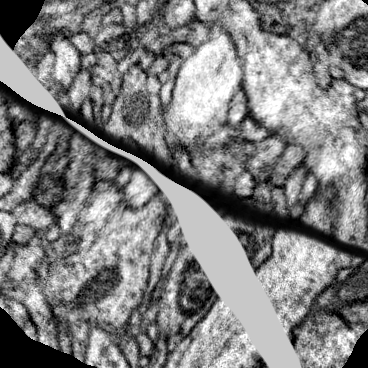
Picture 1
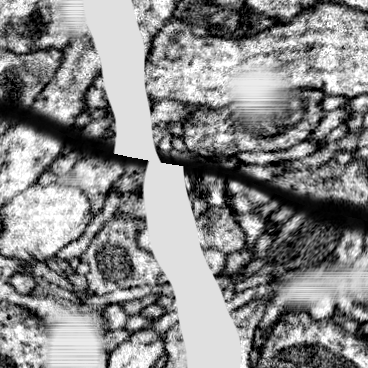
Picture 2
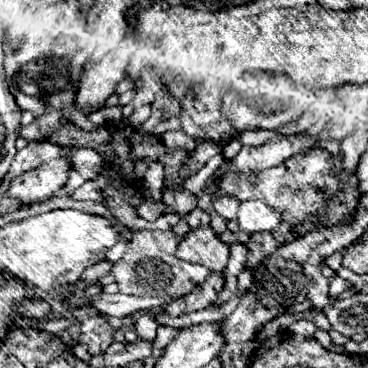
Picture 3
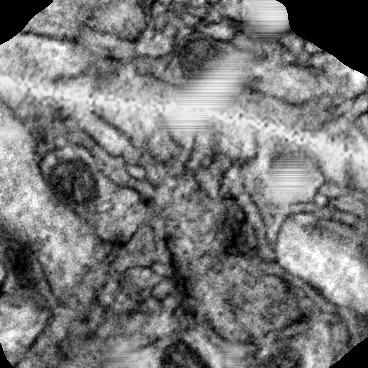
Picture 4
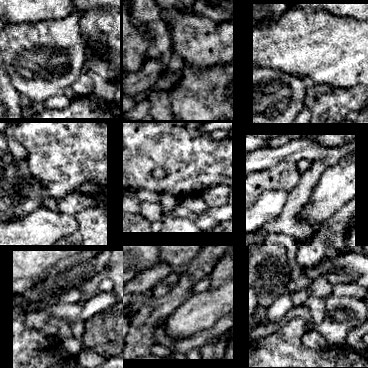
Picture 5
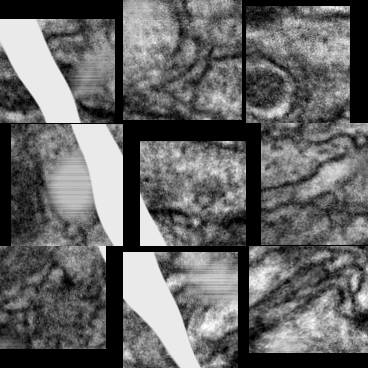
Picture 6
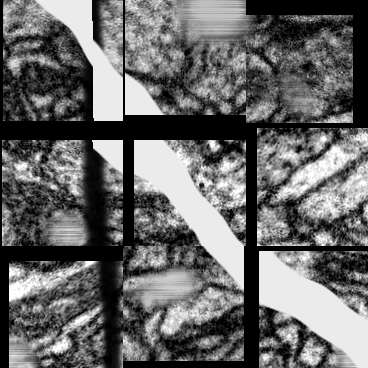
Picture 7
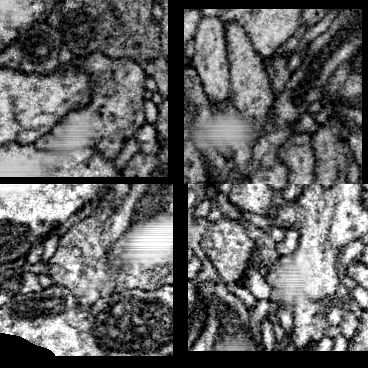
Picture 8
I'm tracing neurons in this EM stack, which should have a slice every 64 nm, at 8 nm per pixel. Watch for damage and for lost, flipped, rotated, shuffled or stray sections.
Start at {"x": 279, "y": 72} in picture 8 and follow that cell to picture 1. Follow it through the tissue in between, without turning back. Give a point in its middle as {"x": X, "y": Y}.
{"x": 33, "y": 216}

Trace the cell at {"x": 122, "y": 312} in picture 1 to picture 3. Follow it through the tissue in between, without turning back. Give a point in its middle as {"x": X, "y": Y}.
{"x": 314, "y": 190}

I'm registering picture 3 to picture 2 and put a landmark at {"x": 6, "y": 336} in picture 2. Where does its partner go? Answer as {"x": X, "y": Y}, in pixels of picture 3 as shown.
{"x": 27, "y": 363}

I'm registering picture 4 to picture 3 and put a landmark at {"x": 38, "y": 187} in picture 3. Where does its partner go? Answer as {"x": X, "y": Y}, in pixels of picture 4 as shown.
{"x": 276, "y": 299}

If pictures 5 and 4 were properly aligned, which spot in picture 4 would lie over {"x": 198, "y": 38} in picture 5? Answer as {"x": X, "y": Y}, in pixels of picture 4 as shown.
{"x": 62, "y": 253}

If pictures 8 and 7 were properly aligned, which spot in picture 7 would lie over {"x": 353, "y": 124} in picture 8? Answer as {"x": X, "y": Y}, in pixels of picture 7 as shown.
{"x": 282, "y": 355}

